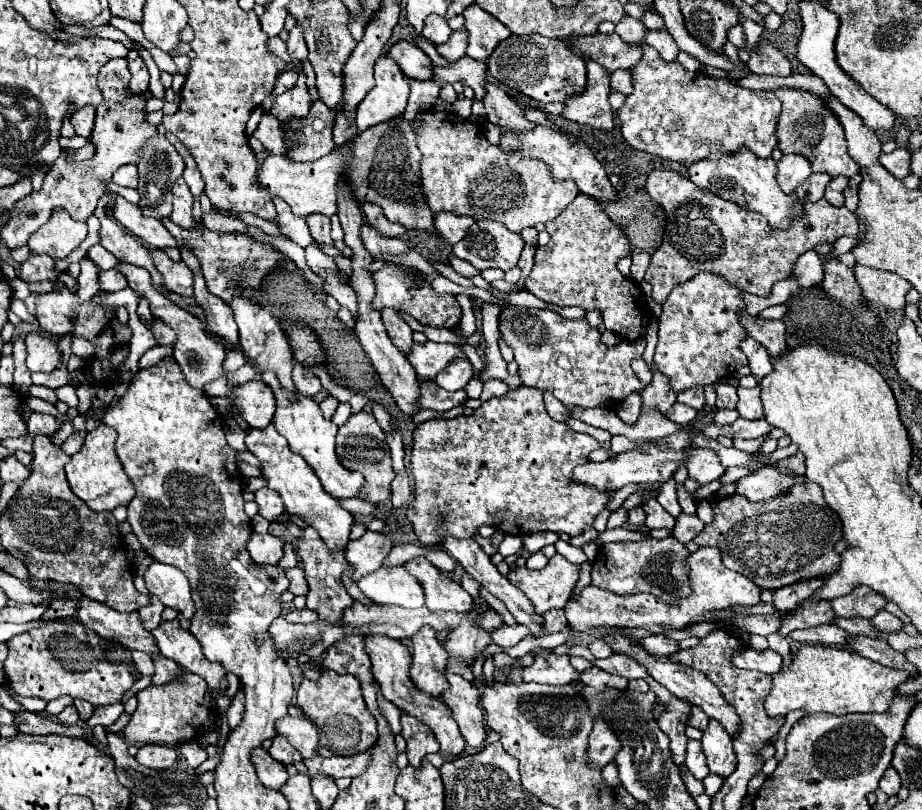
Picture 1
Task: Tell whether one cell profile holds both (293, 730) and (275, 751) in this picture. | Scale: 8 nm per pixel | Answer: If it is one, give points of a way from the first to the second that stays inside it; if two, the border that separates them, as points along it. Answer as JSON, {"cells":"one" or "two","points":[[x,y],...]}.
{"cells":"two","points":[[278,734],[289,740],[289,743],[301,753],[303,760]]}

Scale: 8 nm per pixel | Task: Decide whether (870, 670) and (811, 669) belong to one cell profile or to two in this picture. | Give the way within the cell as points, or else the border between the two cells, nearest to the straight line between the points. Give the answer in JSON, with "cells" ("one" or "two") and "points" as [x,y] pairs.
{"cells":"one","points":[[827,677]]}

